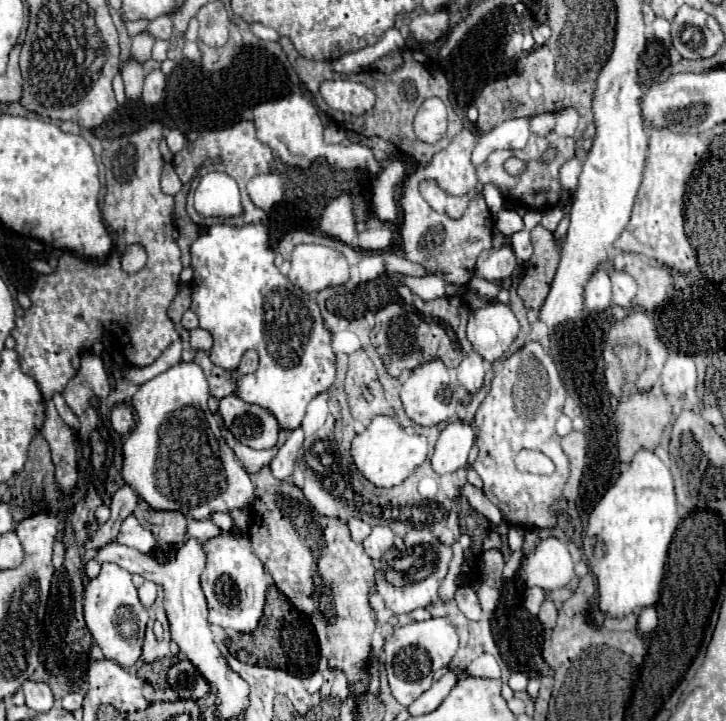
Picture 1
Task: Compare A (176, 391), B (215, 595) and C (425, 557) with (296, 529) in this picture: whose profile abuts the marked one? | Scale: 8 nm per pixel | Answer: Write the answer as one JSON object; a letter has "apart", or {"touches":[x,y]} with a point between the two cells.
{"A":{"touches":[254,492]},"B":{"touches":[256,554]},"C":{"touches":[376,575]}}

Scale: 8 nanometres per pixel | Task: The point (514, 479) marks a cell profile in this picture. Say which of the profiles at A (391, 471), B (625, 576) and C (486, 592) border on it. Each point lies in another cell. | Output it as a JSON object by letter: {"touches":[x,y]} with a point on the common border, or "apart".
{"A":"apart","B":"apart","C":"apart"}

